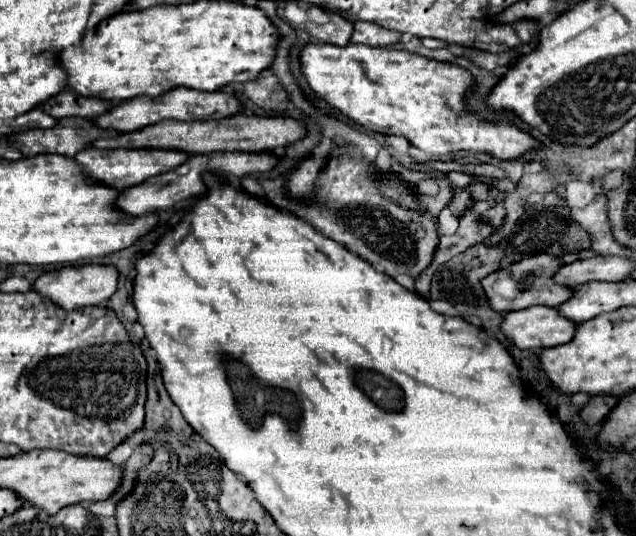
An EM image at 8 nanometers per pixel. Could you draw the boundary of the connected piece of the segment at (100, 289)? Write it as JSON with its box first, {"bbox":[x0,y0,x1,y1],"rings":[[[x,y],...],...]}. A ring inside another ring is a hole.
{"bbox":[33,265,119,311],"rings":[[[75,265],[75,267],[63,267],[59,271],[51,271],[41,275],[33,289],[39,291],[43,297],[55,301],[57,305],[61,305],[67,311],[73,311],[77,307],[85,307],[85,305],[99,305],[99,303],[107,303],[109,297],[117,291],[117,279],[119,279],[119,271],[115,265]]]}

